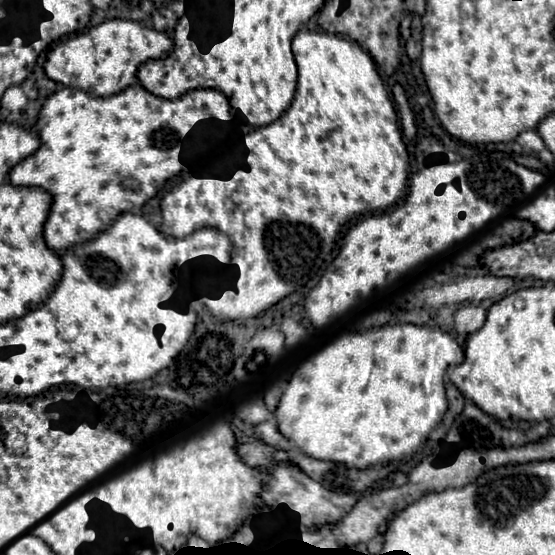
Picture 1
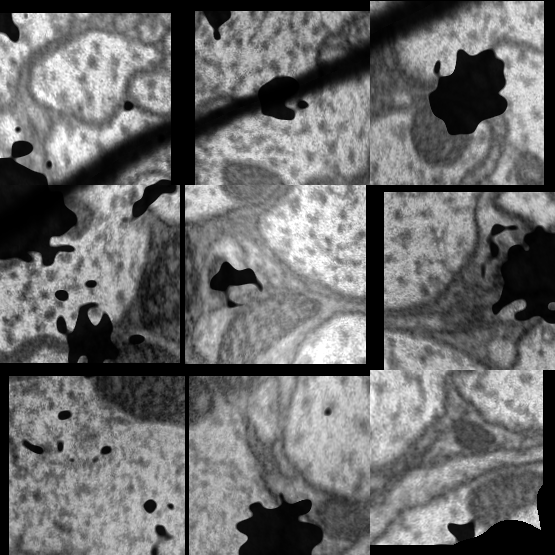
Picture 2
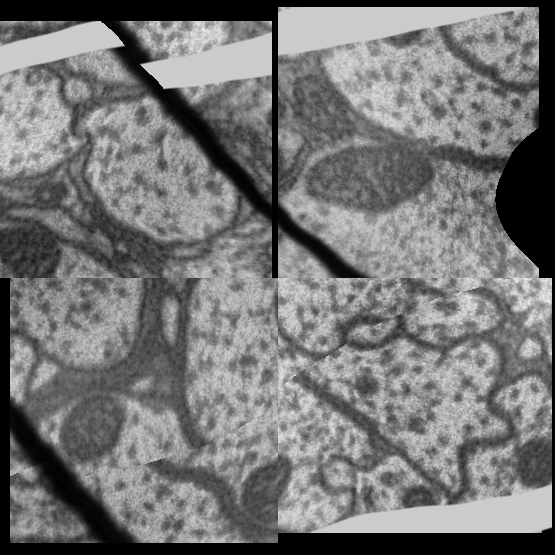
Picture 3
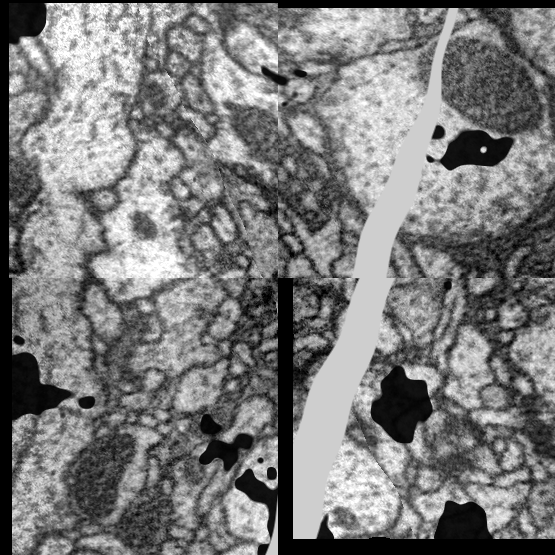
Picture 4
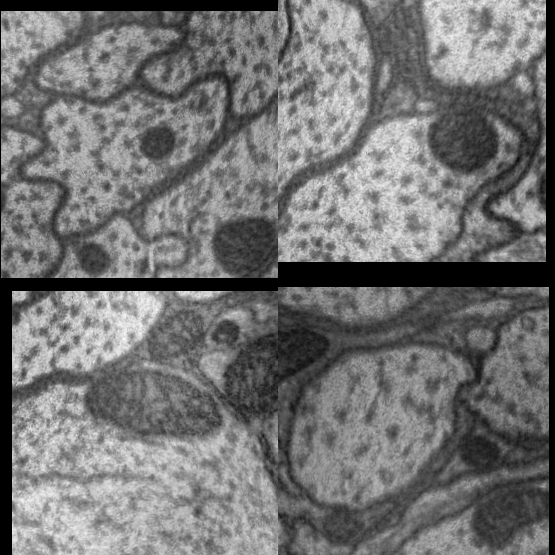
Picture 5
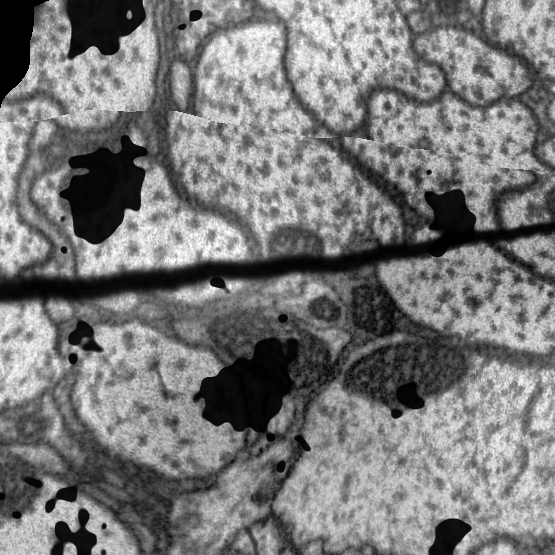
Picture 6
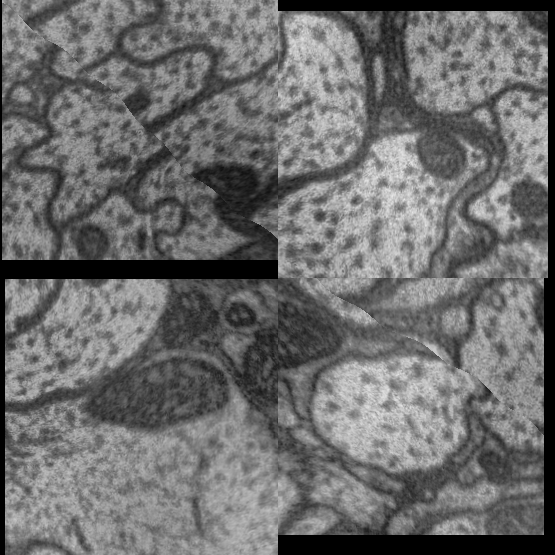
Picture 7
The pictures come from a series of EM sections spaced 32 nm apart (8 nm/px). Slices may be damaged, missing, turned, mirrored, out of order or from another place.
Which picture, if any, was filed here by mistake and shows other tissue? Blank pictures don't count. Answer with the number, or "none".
4

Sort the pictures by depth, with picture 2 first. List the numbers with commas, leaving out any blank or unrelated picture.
2, 5, 1, 7, 3, 6

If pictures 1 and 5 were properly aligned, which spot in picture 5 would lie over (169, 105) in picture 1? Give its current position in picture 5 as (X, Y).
(169, 104)

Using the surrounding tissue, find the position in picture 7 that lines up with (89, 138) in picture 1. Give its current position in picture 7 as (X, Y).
(95, 126)

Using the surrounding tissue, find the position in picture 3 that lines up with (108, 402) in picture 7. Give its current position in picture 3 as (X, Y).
(410, 171)

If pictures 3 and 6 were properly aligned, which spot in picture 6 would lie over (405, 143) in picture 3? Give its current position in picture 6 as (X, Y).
(440, 337)

